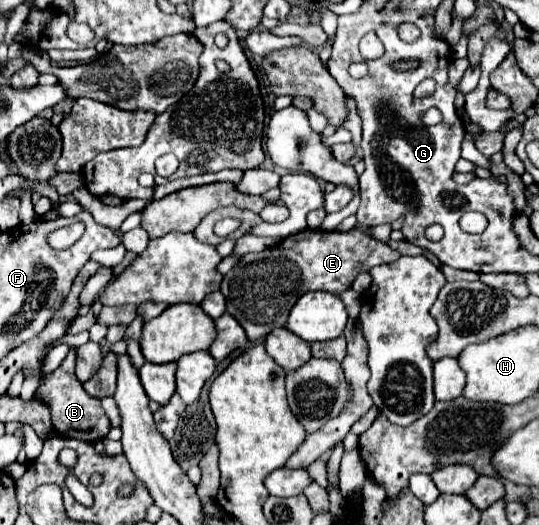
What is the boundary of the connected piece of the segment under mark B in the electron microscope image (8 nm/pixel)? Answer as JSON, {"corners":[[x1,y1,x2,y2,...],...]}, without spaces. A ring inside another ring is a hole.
{"corners":[[70,347,70,353,62,361,62,365,52,375,42,377,42,383,36,391,36,395,38,395,38,399,42,399,50,405,52,425,54,425,56,433,60,433,64,437,74,437,74,439,78,437,82,441,96,441,96,439,102,439,102,437,108,435,110,421,100,407,100,399,88,395,84,391,82,383,78,381,78,377,74,375,74,363,76,363,76,349]]}

